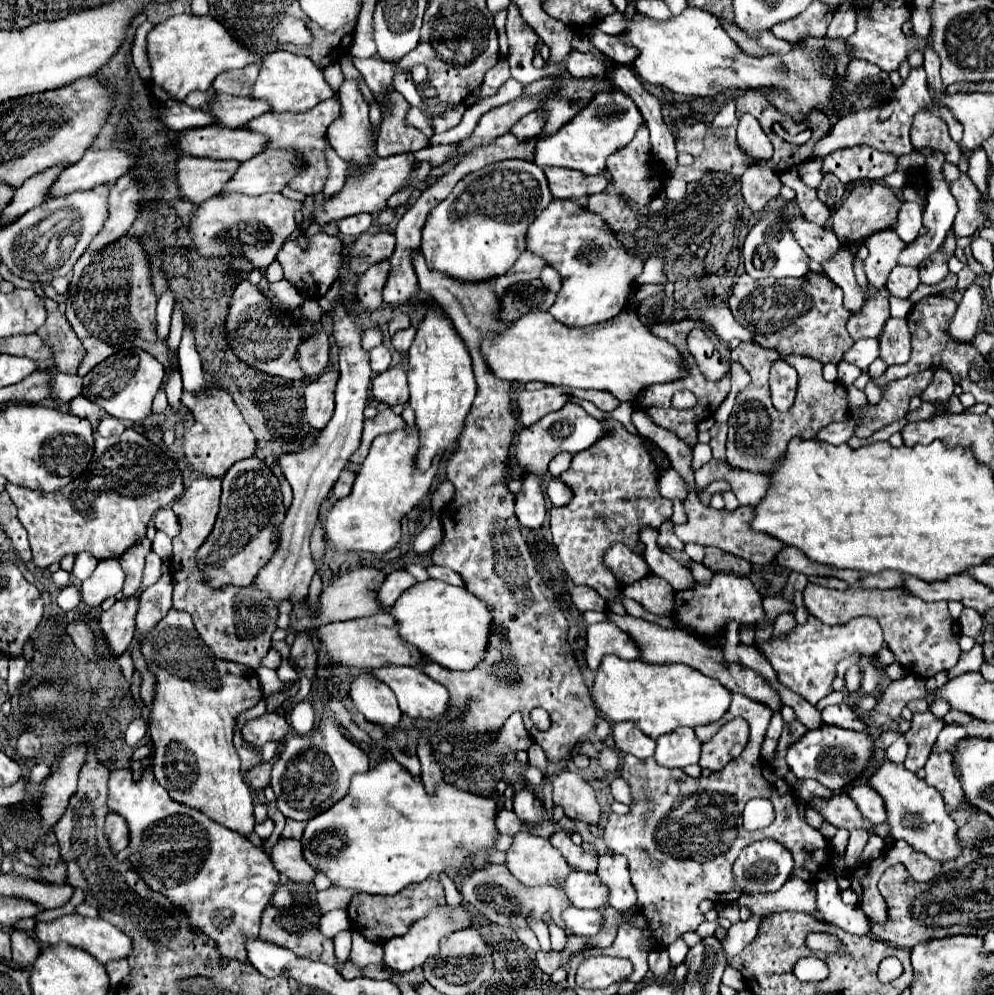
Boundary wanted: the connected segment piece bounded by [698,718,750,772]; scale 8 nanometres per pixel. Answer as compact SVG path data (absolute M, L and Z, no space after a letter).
M736 718L720 728L720 732L706 744L702 744L702 754L698 764L708 770L724 768L732 758L740 756L744 744L748 742L748 722Z

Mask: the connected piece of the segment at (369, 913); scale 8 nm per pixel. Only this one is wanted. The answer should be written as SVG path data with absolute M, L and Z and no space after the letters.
M430 876L424 884L414 884L412 888L406 888L404 892L398 892L394 896L374 896L374 894L360 892L352 898L352 902L348 906L350 926L354 930L362 932L370 942L384 944L396 936L404 936L416 920L424 918L432 908L442 906L444 902L446 902L444 888L442 888L438 876Z

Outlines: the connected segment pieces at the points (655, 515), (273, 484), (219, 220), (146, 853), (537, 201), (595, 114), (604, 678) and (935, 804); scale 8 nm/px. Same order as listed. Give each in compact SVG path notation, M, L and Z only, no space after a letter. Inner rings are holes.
M612 420L612 426L616 428L614 436L598 440L592 448L578 452L572 458L570 468L560 478L572 488L574 498L568 506L552 508L550 512L554 546L566 566L568 576L574 580L574 584L592 586L608 602L622 594L622 586L604 564L608 548L620 542L642 556L644 552L636 550L640 530L644 526L660 528L662 522L672 518L672 502L662 498L658 492L658 480L664 470L650 452L658 446L630 434L616 420Z
M246 458L234 464L222 478L222 502L216 526L196 554L200 570L206 570L212 588L224 584L250 586L258 570L272 558L278 528L284 520L284 504L278 478L260 458Z
M268 192L260 196L218 194L198 206L196 214L192 216L190 236L196 250L206 258L248 256L248 260L252 260L258 270L266 270L272 260L276 260L282 244L296 232L298 226L294 222L294 214L302 208L304 202L288 200L280 192Z
M146 768L144 776L140 782L132 782L132 774L130 770L114 770L110 772L110 782L108 782L108 808L112 812L118 812L120 816L126 818L130 832L132 832L132 842L130 842L130 856L128 862L136 868L136 872L140 872L140 876L144 878L144 882L156 890L168 896L168 900L172 900L172 904L176 904L178 908L184 908L188 912L188 916L192 916L192 924L196 924L196 928L202 928L204 934L212 936L212 940L216 942L218 950L224 954L224 958L244 958L244 942L240 940L240 936L244 936L244 932L248 932L248 936L256 936L258 934L258 926L260 926L260 914L264 910L264 906L270 902L272 894L276 892L276 886L280 882L280 874L276 872L272 860L266 856L266 852L262 848L256 848L248 838L240 838L238 832L232 832L212 820L208 820L204 814L176 804L168 792L164 792L164 788L156 782L156 778L152 776L152 770ZM218 908L230 908L232 910L232 920L230 924L223 930L217 928L212 920L212 912L216 912Z
M504 160L490 164L478 172L464 176L452 190L452 194L442 200L430 214L422 230L422 256L430 270L442 272L452 280L466 284L486 282L496 276L504 276L518 256L526 250L526 232L528 226L540 216L540 212L554 200L544 172L526 160Z
M612 90L612 92L596 92L594 100L578 112L564 128L556 130L550 136L542 136L536 142L534 150L534 162L544 168L544 166L564 166L564 168L574 168L582 170L584 174L602 174L604 162L608 160L610 154L616 150L624 148L632 138L638 126L642 124L640 110L624 92Z
M606 656L594 680L592 696L610 722L632 720L646 736L658 738L680 726L702 726L720 720L732 702L732 694L718 680L704 676L686 664L650 664Z
M886 760L868 784L876 788L876 792L880 792L880 796L886 802L886 822L890 824L890 836L894 840L906 840L916 852L922 852L938 862L956 860L960 856L962 846L958 842L956 822L946 812L946 804L936 788L928 786L922 778L908 772L902 764L888 764Z

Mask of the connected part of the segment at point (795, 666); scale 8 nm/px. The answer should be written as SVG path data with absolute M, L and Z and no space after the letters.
M808 616L806 624L796 624L794 630L772 636L770 640L756 640L756 648L766 660L772 664L780 684L784 684L788 690L800 694L804 700L808 700L812 706L818 704L824 696L828 696L834 688L834 676L836 676L836 664L856 652L862 652L870 656L872 652L878 652L884 638L880 632L880 626L872 618L856 618L846 626L826 626L820 624L814 616Z

